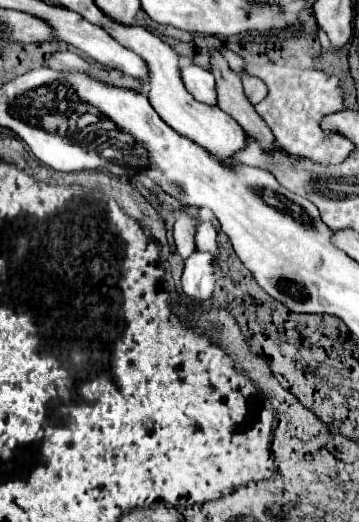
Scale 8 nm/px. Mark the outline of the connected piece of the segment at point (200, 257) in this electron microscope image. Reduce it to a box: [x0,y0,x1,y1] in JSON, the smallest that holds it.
[181,248,215,302]

